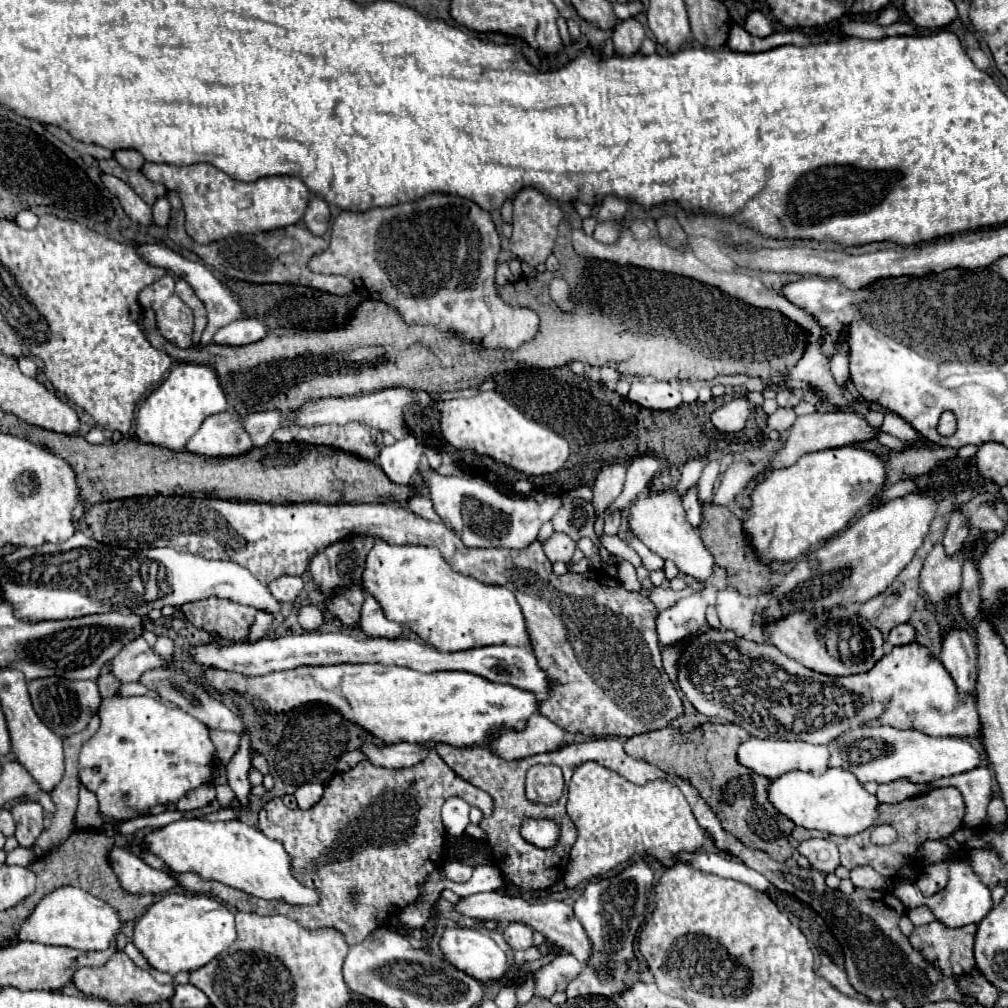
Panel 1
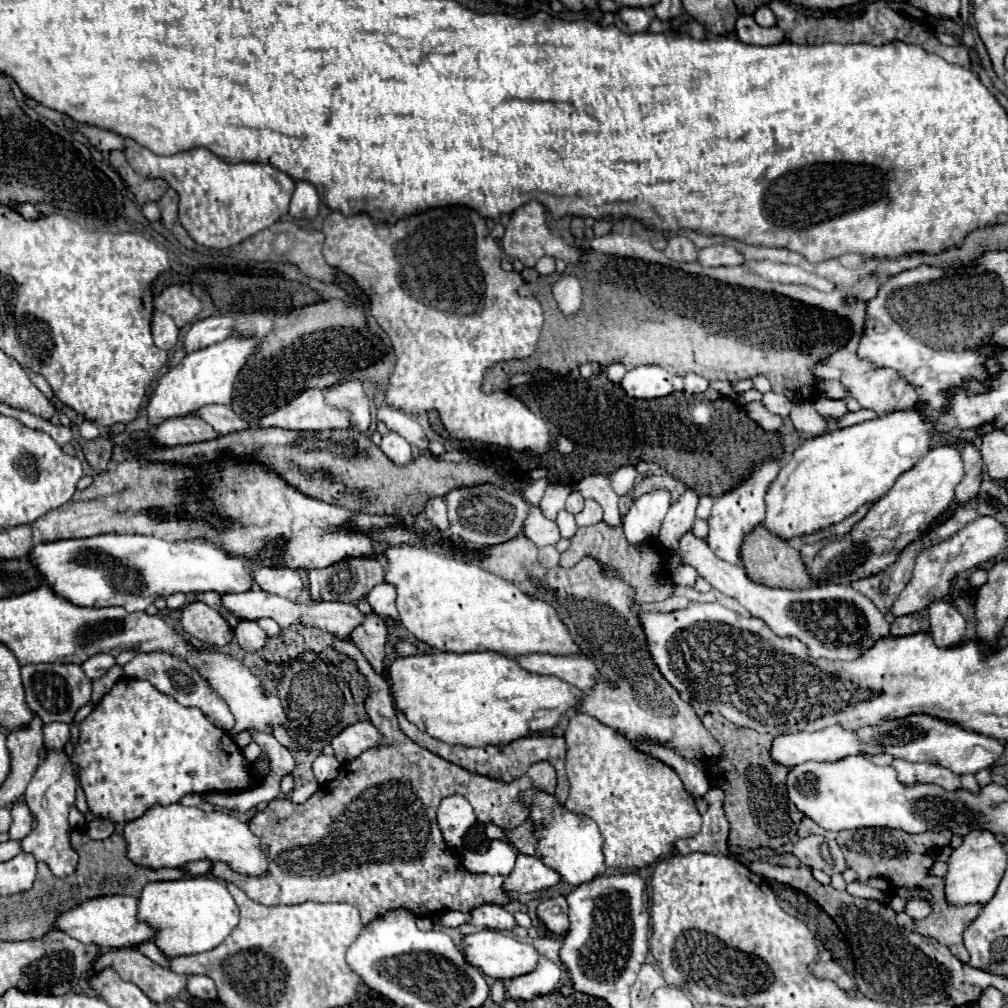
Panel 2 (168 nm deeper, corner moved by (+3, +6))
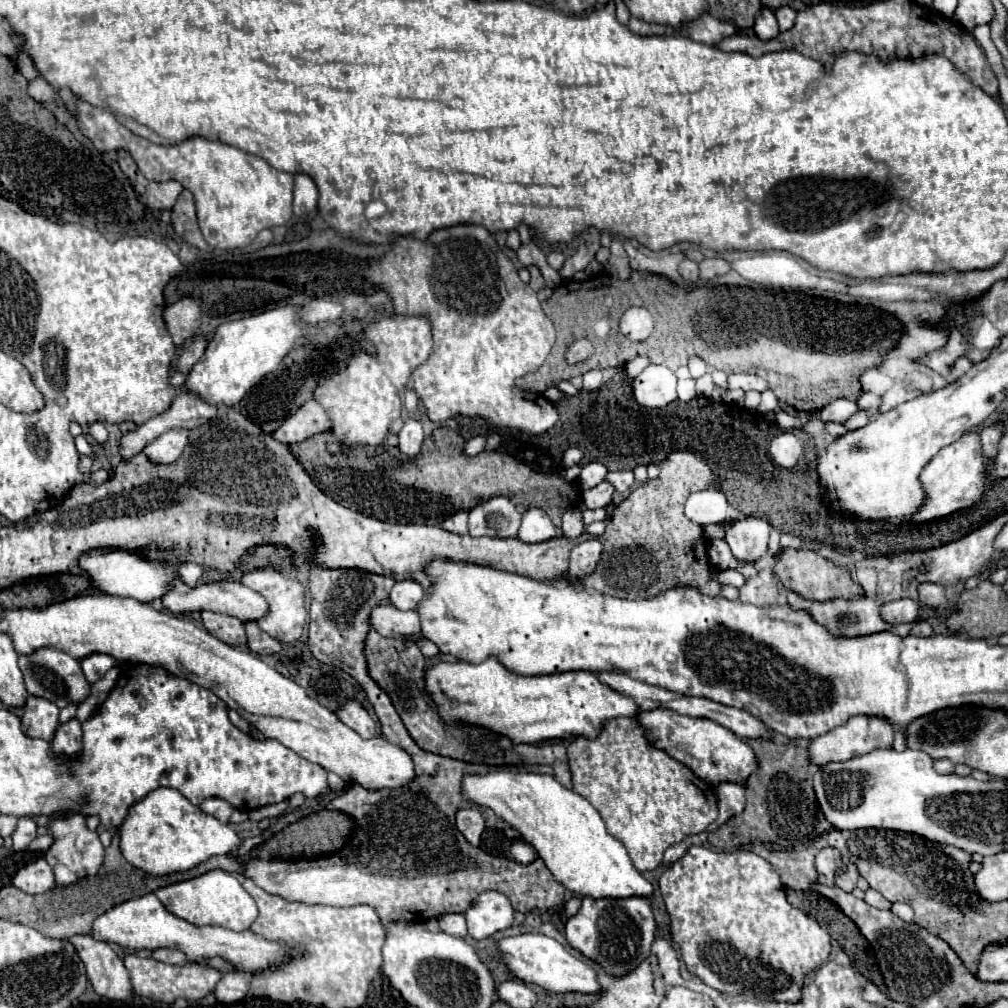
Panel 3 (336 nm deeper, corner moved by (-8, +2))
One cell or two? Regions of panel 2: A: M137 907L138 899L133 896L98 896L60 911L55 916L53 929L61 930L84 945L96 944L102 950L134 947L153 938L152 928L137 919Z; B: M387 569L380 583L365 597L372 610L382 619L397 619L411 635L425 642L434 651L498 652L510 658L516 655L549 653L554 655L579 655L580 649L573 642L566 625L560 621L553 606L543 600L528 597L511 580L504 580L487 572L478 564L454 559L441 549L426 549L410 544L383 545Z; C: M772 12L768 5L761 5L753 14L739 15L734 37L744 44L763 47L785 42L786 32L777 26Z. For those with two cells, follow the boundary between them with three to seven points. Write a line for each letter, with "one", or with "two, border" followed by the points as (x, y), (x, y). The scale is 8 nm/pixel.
A: one
B: two, border (383, 583), (389, 583), (394, 588), (394, 604), (398, 619)
C: two, border (752, 14), (753, 20), (758, 25), (776, 25)

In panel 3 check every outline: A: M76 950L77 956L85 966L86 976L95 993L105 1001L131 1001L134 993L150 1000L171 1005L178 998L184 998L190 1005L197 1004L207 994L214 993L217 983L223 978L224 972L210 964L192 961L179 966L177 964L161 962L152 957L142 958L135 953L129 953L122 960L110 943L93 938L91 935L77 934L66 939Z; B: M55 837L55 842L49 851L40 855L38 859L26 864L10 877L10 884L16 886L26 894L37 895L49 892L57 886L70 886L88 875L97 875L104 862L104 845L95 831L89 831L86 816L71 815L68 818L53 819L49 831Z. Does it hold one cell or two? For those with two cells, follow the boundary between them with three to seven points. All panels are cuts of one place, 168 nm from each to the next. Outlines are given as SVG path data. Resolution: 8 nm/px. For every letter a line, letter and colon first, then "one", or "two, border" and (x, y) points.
A: two, border (124, 959), (123, 965), (132, 982), (134, 992)
B: two, border (42, 854), (44, 860), (52, 869), (58, 885)

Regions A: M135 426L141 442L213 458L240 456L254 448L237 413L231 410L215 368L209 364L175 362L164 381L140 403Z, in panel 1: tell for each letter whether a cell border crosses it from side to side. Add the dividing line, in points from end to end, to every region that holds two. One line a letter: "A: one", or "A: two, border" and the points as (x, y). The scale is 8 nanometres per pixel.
A: two, border (230, 410), (209, 415), (186, 441), (184, 449)

